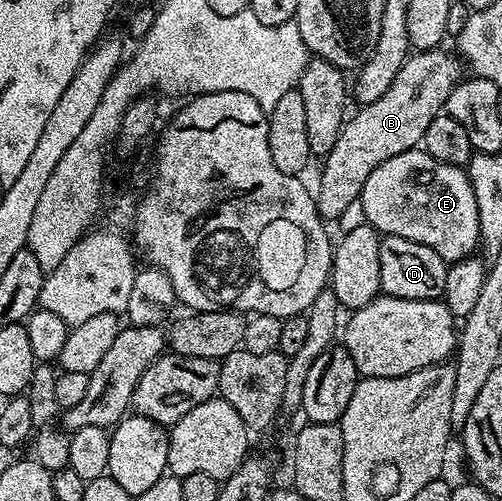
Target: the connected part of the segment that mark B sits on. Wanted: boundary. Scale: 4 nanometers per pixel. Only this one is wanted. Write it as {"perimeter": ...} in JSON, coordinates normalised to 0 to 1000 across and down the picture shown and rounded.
{"perimeter":[[[882,94],[823,102],[801,132],[801,140],[793,140],[793,156],[777,164],[777,180],[769,180],[769,188],[761,188],[753,204],[711,214],[707,218],[711,224],[703,222],[687,238],[685,257],[673,267],[673,283],[665,283],[665,299],[657,299],[657,307],[643,313],[645,337],[637,343],[637,377],[627,377],[625,383],[629,415],[647,443],[675,441],[681,419],[689,419],[697,403],[715,399],[721,371],[729,371],[729,355],[737,355],[737,347],[745,347],[745,339],[761,331],[769,315],[785,315],[785,307],[819,303],[843,289],[857,244],[865,244],[865,236],[884,224],[884,206],[896,196],[896,180],[904,180],[904,172],[920,158],[918,114],[898,102],[896,106],[884,102]]]}

